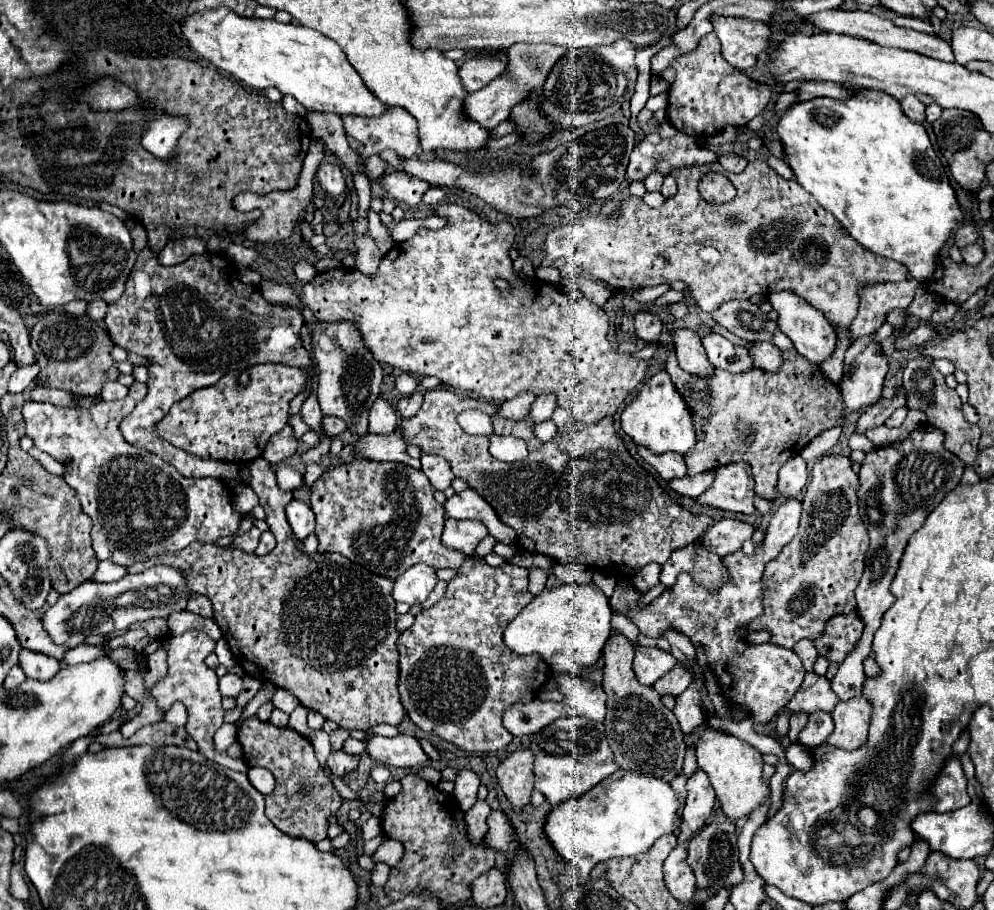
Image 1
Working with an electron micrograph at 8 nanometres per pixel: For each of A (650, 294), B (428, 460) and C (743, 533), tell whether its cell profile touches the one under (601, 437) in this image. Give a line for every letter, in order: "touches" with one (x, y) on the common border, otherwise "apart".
A: apart
B: touches (444, 458)
C: touches (707, 530)

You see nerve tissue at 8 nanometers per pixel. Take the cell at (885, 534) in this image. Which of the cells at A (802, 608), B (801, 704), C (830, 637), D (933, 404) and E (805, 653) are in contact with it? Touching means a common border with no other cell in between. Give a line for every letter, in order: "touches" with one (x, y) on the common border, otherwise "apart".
A: touches (868, 543)
B: touches (834, 691)
C: touches (859, 638)
D: touches (943, 444)
E: apart

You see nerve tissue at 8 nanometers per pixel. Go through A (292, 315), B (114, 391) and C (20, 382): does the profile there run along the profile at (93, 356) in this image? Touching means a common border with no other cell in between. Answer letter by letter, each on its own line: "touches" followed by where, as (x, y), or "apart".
A: touches (110, 335)
B: touches (105, 384)
C: touches (39, 369)

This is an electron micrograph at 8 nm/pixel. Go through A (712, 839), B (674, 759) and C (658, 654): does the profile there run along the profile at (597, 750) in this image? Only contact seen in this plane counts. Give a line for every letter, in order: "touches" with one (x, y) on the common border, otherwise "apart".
A: apart
B: touches (610, 745)
C: apart

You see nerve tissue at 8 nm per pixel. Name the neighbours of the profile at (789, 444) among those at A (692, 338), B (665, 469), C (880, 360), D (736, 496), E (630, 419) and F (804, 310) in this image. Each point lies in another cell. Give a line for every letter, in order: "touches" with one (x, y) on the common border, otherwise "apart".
A: touches (691, 374)
B: touches (685, 463)
C: touches (840, 400)
D: touches (750, 470)
E: touches (688, 406)
F: touches (804, 357)

